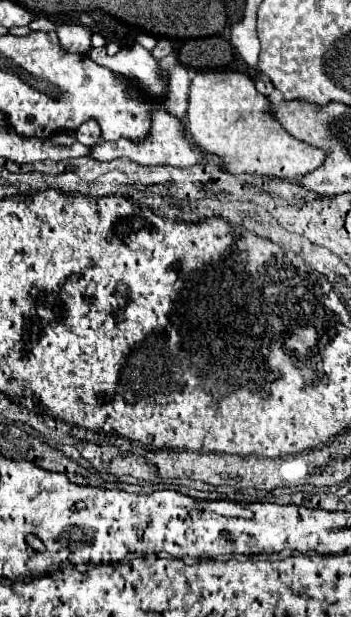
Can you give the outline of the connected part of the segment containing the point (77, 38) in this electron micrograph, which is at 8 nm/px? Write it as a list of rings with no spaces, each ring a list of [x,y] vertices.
[[[62,24],[62,26],[58,26],[56,32],[58,32],[58,38],[62,40],[62,46],[66,50],[70,50],[72,44],[80,44],[80,50],[70,50],[70,52],[82,52],[82,54],[86,54],[90,50],[90,38],[92,38],[92,34],[86,28],[76,26],[76,24]]]

